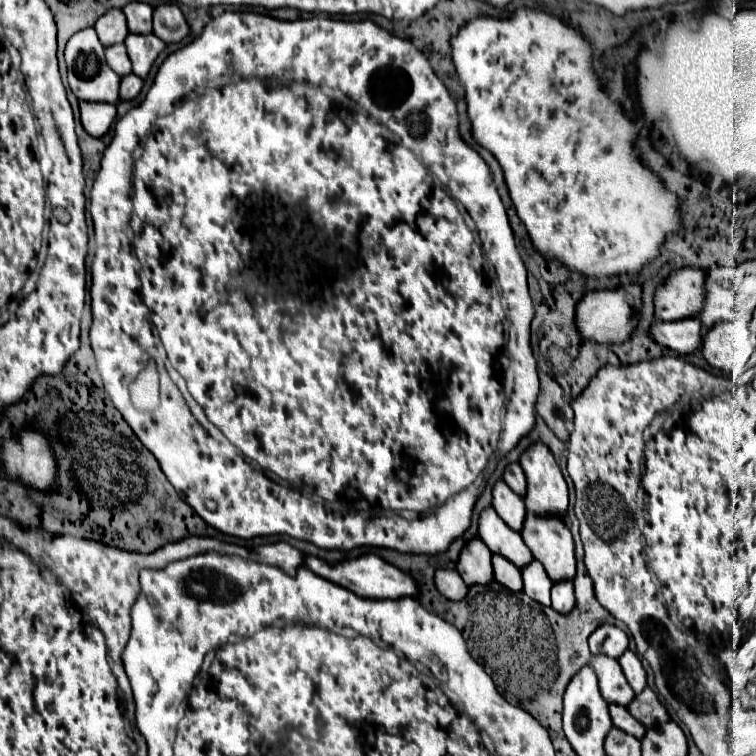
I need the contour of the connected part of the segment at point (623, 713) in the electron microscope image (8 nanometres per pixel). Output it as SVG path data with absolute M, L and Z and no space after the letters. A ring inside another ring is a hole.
M611 704L611 706L609 706L609 714L611 714L611 722L613 722L615 728L625 730L627 734L631 734L631 736L635 736L635 738L639 738L639 740L643 738L645 726L643 726L641 722L637 722L637 720L627 712L627 708L623 708L623 706L619 706L619 704Z

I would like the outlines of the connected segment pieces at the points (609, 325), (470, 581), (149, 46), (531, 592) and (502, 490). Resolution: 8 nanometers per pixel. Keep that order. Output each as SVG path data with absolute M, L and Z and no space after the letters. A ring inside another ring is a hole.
M625 284L617 290L595 290L587 292L577 306L577 326L583 338L595 342L625 342L635 326L635 312L641 306L639 284ZM635 306L635 310L633 310Z
M475 538L471 540L457 562L457 572L461 574L463 582L467 586L487 586L493 582L493 566L491 566L491 552L487 550L487 546Z
M129 34L125 38L125 46L133 64L133 74L145 78L153 60L165 48L165 42L159 40L155 34Z
M533 560L529 566L521 568L521 574L523 574L523 592L535 602L539 602L541 606L551 606L549 590L553 582L543 570L543 566L537 560Z
M499 480L493 486L493 508L499 514L499 518L515 532L521 532L523 522L525 522L525 504L523 498L517 496L515 492L511 492L511 488Z

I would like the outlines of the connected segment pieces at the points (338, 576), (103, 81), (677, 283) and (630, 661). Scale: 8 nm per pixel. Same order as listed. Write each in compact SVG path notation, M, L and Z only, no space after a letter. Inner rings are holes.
M365 554L365 556L359 556L355 560L343 560L339 564L327 564L327 562L323 562L315 556L307 556L305 566L309 570L313 570L317 576L323 576L323 578L331 580L333 584L339 584L339 586L343 586L343 588L347 588L347 590L351 590L351 592L355 592L357 596L363 596L363 598L399 600L399 598L405 598L405 596L409 596L409 598L419 596L419 590L415 590L415 580L407 572L391 566L389 562L381 560L375 554Z
M93 28L79 30L79 34L73 34L65 48L65 64L67 64L67 82L71 92L79 100L91 100L91 102L119 102L119 82L121 76L117 76L107 64L105 64L105 48L99 42Z
M681 268L655 290L655 316L659 320L683 320L697 316L703 304L705 272Z
M625 650L619 658L619 664L621 664L623 674L625 674L629 686L633 688L633 692L639 694L647 686L647 676L645 676L645 670L643 670L639 658L631 650Z

